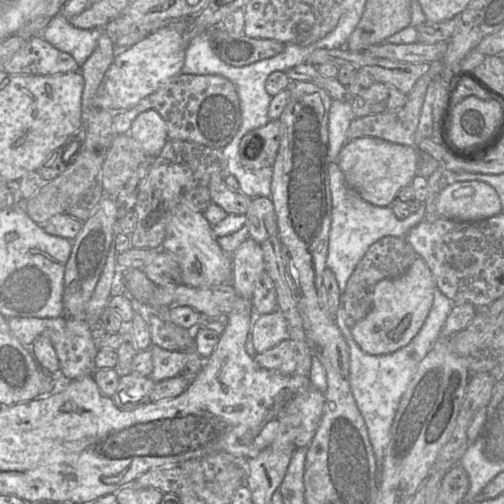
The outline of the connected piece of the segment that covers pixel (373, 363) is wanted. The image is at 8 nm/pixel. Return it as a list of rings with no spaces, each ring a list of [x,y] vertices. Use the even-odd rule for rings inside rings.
[[[436,287],[431,309],[417,335],[403,348],[393,353],[383,355],[369,355],[361,350],[354,341],[350,328],[345,324],[341,306],[334,316],[335,322],[343,334],[349,348],[350,387],[356,405],[364,418],[369,440],[376,457],[377,483],[381,479],[384,452],[390,440],[392,423],[400,400],[413,378],[418,365],[439,339],[440,331],[452,307],[452,301]]]

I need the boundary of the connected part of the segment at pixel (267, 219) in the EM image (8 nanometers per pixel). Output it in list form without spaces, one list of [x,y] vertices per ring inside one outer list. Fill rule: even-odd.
[[[254,197],[245,213],[249,237],[261,244],[268,237],[278,234],[277,216],[270,197]]]

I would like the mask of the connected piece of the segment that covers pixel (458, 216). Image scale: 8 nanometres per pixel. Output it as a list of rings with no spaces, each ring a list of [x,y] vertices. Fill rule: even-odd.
[[[473,180],[454,182],[439,193],[437,215],[459,221],[481,221],[502,212],[498,193],[489,184]]]

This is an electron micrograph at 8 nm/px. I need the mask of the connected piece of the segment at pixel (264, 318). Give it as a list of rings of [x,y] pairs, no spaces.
[[[278,309],[256,316],[252,323],[251,336],[255,350],[260,354],[287,338],[287,322]]]

